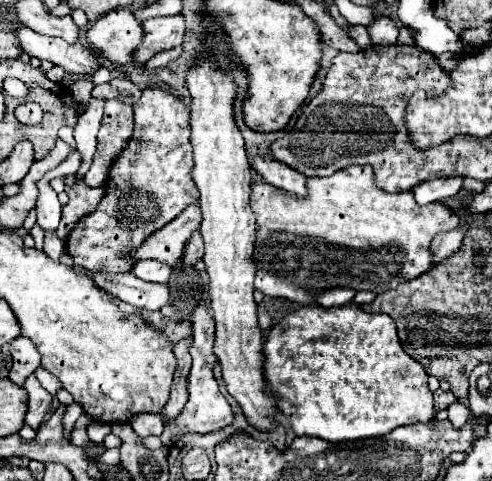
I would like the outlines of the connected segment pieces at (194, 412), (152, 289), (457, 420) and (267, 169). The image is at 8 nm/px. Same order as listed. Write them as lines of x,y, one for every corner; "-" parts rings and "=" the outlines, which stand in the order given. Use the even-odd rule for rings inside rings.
198,301
194,313
192,313
192,349
190,349
190,355
194,359
192,363
192,371
190,371
190,377
188,377
188,391
190,391
190,399
184,407
184,411
165,425
163,433
160,435
160,439
164,446
172,446
179,438
187,433
214,433
214,431
220,431
222,427
228,427
234,419
232,415
232,409
228,405
228,401
224,399
224,395
220,393
218,389
218,383
212,375
212,367
216,365
216,355
212,351
212,345
214,345
214,319
208,311
208,305
206,301
=
94,271
92,279
98,287
112,293
116,299
130,303
138,309
160,309
170,303
170,289
166,285
146,283
134,273
106,273
=
456,401
448,407
448,421
454,425
454,429
462,429
468,423
468,419
470,419
470,409
466,405
=
256,155
252,161
252,169
270,185
284,189
288,193
294,193
298,197
306,195
306,177
302,173
298,173
296,169
288,167
282,161
276,159
266,159

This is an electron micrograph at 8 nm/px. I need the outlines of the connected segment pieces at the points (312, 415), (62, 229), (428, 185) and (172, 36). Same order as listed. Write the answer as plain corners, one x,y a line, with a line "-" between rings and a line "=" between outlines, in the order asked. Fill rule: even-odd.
356,303
324,309
300,307
268,333
266,383
298,437
354,441
434,417
428,375
400,345
390,315
364,313
=
80,177
76,179
76,183
72,187
68,187
68,205
62,207
62,219
60,225
56,229
56,235
66,241
66,237
70,235
70,231
74,229
74,225
84,217
90,215
100,199
104,197
104,187
88,187
=
446,177
446,179
434,179
434,181
420,183
412,191
414,191
416,201
420,205
426,205
426,203
454,197
460,189
462,189
462,177
=
182,15
176,17
154,17
144,23
144,43
136,51
136,63
146,63
152,55
182,45
186,21

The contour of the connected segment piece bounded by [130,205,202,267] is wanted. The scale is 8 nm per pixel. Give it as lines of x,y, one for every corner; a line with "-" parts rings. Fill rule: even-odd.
198,205
186,207
186,211
178,215
178,219
172,219
162,229
154,231
140,247
132,247
130,257
134,261
156,259
170,267
178,265
182,257
182,249
188,237
192,235
192,231
200,227
200,221
202,221
200,207

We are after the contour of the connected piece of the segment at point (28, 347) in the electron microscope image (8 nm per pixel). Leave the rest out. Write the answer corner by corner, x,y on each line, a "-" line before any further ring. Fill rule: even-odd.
18,337
10,343
10,353
12,353
12,369
10,369
10,379
16,385
24,385
26,377
32,375
40,367
40,353
36,351
34,343
28,337

